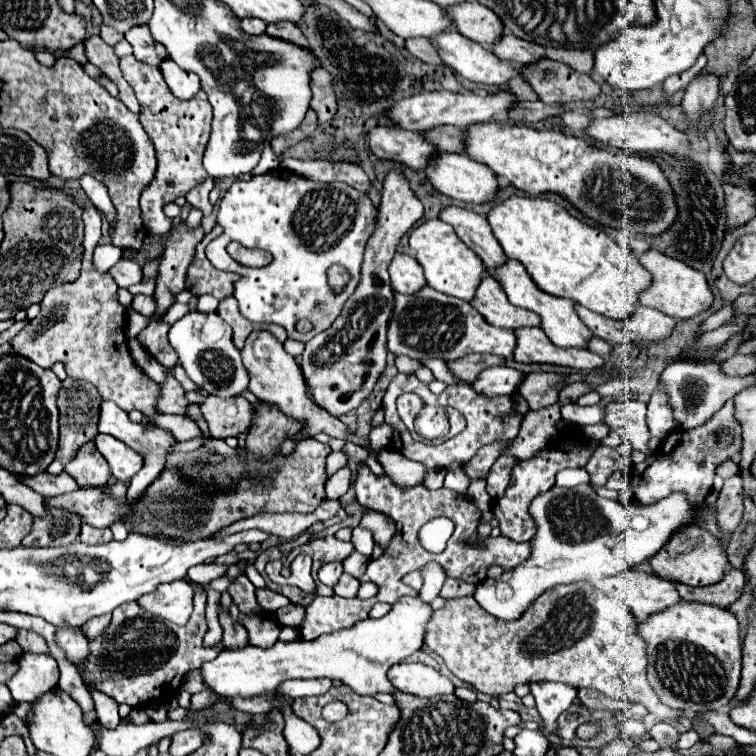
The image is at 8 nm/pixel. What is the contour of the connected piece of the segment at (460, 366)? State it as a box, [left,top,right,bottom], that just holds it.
[448,354,504,384]

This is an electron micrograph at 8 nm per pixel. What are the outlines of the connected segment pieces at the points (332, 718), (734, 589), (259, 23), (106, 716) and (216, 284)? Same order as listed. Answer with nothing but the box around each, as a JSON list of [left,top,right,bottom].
[[322,702,348,722],[672,568,746,608],[242,18,266,34],[84,682,120,728],[186,225,238,300]]

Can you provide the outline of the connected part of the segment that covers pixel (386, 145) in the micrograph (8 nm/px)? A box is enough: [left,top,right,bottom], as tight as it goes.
[368,126,436,170]

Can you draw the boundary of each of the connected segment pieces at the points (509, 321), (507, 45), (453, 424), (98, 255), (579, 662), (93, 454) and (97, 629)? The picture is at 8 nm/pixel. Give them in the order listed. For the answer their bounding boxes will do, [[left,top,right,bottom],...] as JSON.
[[470,274,540,328],[490,28,544,64],[442,408,466,440],[94,246,122,272],[424,582,690,720],[64,442,108,488],[82,616,110,640]]

